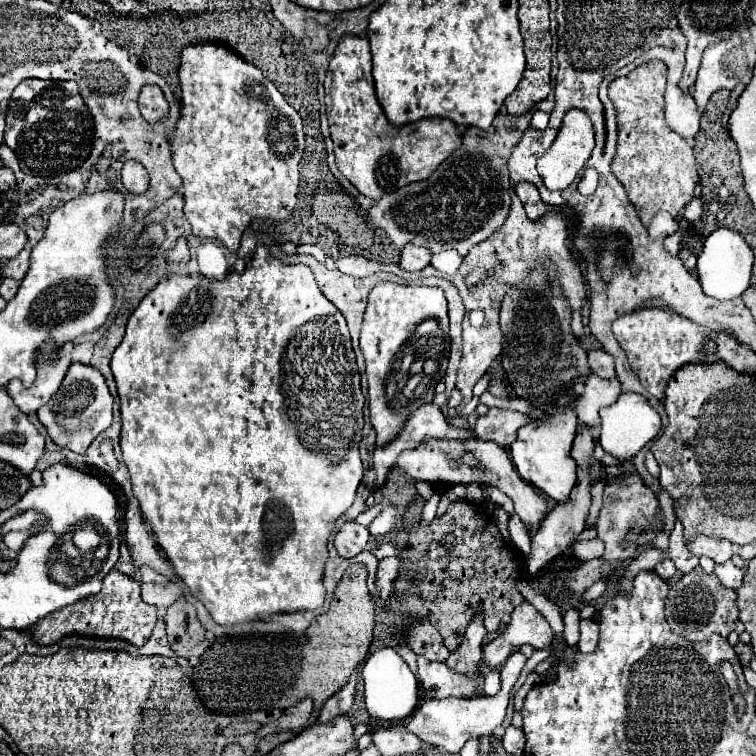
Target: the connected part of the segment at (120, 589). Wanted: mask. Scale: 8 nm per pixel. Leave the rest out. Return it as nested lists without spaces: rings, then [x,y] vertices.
[[[112,570],[104,578],[98,596],[90,596],[86,600],[80,600],[78,604],[72,604],[70,608],[60,608],[58,612],[52,612],[50,616],[30,626],[28,632],[32,634],[34,642],[40,646],[56,644],[64,636],[78,634],[78,636],[92,636],[92,638],[126,640],[140,648],[148,642],[156,620],[158,620],[158,610],[140,598],[140,582],[118,570]]]

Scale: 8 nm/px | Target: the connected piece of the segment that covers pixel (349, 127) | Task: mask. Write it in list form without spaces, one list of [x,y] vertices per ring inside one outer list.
[[[346,36],[338,44],[328,64],[324,88],[336,164],[358,192],[372,200],[380,200],[388,192],[428,178],[462,144],[456,124],[448,118],[424,118],[400,128],[388,122],[376,100],[372,54],[366,38]]]

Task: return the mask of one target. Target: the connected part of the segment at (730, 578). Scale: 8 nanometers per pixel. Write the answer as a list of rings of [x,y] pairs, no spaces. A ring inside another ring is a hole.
[[[730,560],[724,562],[724,564],[716,564],[714,568],[714,574],[720,578],[720,582],[732,590],[738,588],[738,584],[742,584],[742,576],[744,576],[744,570],[734,566]]]

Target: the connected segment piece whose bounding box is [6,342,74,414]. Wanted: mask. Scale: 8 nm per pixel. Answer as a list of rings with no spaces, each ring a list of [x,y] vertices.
[[[54,342],[42,344],[34,360],[38,368],[34,384],[26,388],[20,380],[8,382],[6,392],[12,396],[14,404],[24,414],[34,414],[42,404],[46,404],[56,394],[68,366],[72,364],[72,358],[70,358],[72,348],[74,348],[72,342],[66,342],[64,346],[54,346]]]

